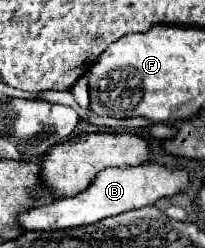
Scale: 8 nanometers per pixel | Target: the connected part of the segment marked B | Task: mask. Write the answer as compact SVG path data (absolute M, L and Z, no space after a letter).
M145 163L145 165L129 167L129 169L109 167L109 169L103 169L83 193L65 197L65 199L55 199L53 203L47 203L41 207L31 207L29 211L19 213L17 219L25 231L55 231L55 229L91 225L105 217L141 209L155 203L157 199L171 197L187 187L187 179L189 179L187 171L173 171L161 165L153 165L153 163Z

